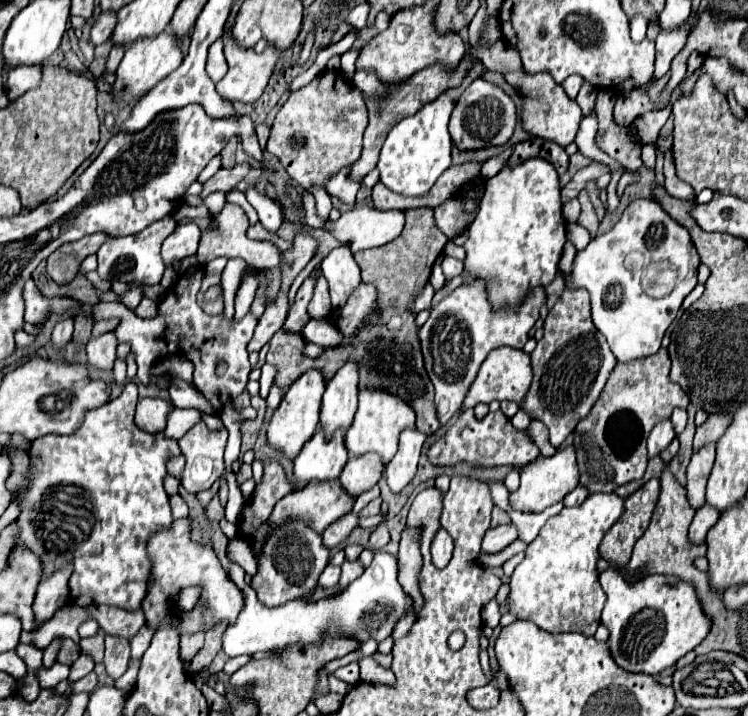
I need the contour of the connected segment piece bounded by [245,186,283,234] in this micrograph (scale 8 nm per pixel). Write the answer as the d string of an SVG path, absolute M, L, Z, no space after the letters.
M253 186L253 188L247 188L245 196L247 196L247 200L251 202L251 206L257 210L259 222L263 224L263 228L269 230L271 234L277 234L277 230L279 230L281 224L283 224L283 216L281 216L279 206L277 206L273 200L269 200L267 196L261 196L261 194L255 190L255 186Z

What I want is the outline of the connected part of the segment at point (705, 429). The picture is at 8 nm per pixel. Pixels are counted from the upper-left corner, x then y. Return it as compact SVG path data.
M711 414L707 418L707 422L697 428L693 452L697 452L701 446L705 446L709 442L717 442L725 434L729 424L731 424L731 414Z

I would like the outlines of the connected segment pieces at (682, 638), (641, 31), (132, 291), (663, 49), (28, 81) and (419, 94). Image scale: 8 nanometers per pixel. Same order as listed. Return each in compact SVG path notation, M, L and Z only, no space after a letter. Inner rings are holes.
M617 570L601 572L601 586L607 602L601 624L609 630L609 650L617 666L637 674L659 674L691 652L709 632L711 620L703 614L695 588L673 576L651 574L637 582L627 582Z
M636 16L630 21L630 35L634 42L641 42L646 37L649 22L643 16Z
M131 284L131 288L129 288L129 292L127 294L123 294L121 296L121 302L127 306L127 308L137 308L137 304L141 302L141 298L143 298L143 294L141 294L141 284Z
M689 22L685 28L679 26L671 32L661 32L655 40L655 50L657 50L657 58L655 58L655 72L653 72L653 80L649 80L649 84L641 84L641 88L637 88L641 94L645 94L661 76L665 76L669 72L671 60L673 56L683 48L685 38L689 34L689 30L693 28L693 22Z
M41 66L13 68L13 72L9 72L9 80L7 80L9 100L25 94L31 88L37 88L37 84L41 84L41 80L43 80L43 68Z
M465 56L465 60L455 68L455 72L447 70L443 66L431 66L431 68L425 68L423 72L419 72L417 76L409 78L407 82L403 82L399 86L385 86L385 84L381 84L377 80L377 76L375 76L373 70L357 70L355 76L353 76L353 84L363 92L363 98L367 102L367 108L369 108L369 126L365 130L365 136L363 136L363 152L361 152L359 160L353 164L353 180L361 182L361 178L375 168L381 144L383 144L387 132L399 120L403 120L405 116L411 116L411 114L419 112L423 104L435 100L443 90L447 90L451 86L459 86L461 80L463 80L463 76L465 76L465 72L469 70L469 66L471 66L471 60L469 60L469 56Z

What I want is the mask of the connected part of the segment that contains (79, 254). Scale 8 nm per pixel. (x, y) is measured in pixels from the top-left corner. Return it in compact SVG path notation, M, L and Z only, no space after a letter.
M97 232L97 234L83 236L81 240L63 244L61 248L57 248L47 258L47 272L49 272L49 276L55 282L59 282L59 284L65 284L65 282L73 280L73 276L77 274L77 268L79 268L81 260L85 256L89 256L89 254L95 254L105 240L107 240L107 234Z

